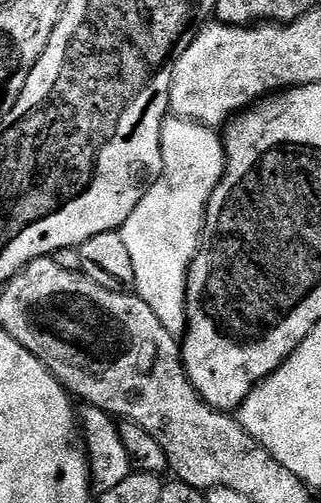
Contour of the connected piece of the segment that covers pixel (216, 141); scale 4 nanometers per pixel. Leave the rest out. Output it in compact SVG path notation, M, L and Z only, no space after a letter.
M168 115L163 120L161 147L163 173L147 190L133 215L125 219L121 234L136 275L134 292L145 303L149 303L149 307L153 307L153 315L157 315L157 319L161 319L161 324L179 339L187 332L187 273L191 269L196 253L199 252L203 223L207 219L207 204L223 177L225 154L223 138L212 126L200 125L198 121L174 115Z

